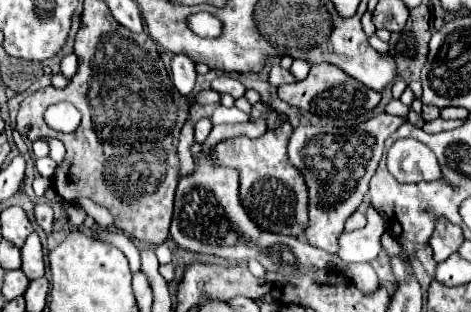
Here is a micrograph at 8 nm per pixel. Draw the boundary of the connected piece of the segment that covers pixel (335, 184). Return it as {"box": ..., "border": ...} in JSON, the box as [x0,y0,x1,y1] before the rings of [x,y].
{"box":[288,113,406,254],"border":[[[380,113],[354,127],[318,127],[302,125],[294,129],[288,157],[302,171],[310,193],[308,243],[331,254],[339,250],[338,237],[344,233],[346,219],[360,207],[368,193],[368,183],[380,163],[384,141],[406,123],[406,117]]]}

